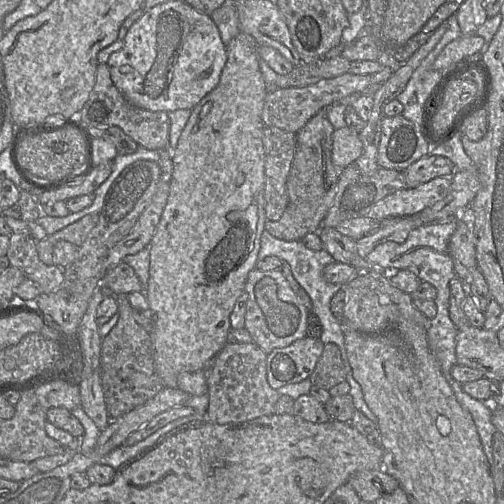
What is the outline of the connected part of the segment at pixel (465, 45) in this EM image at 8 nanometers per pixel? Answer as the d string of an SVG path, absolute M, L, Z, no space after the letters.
M462 35L446 45L436 58L433 69L445 71L464 57L482 57L487 45L478 35Z

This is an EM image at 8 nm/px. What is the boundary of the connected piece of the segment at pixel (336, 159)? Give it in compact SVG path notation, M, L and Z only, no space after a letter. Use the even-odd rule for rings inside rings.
M348 126L334 130L331 160L337 169L352 165L361 156L363 143L359 133Z

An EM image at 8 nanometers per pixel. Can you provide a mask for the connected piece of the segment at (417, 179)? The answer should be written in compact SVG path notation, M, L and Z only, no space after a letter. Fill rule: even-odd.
M428 154L402 172L407 188L415 188L437 177L451 177L455 166L449 158Z

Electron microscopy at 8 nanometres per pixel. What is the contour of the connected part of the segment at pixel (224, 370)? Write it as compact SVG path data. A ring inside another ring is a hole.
M254 342L251 343L231 343L226 344L222 350L215 356L209 367L206 369L207 373L207 386L208 386L208 395L209 395L209 404L207 412L205 413L204 419L208 422L212 422L215 424L229 424L229 423L243 423L246 421L250 421L256 419L261 416L273 415L275 404L278 401L280 395L278 390L273 389L268 381L266 375L266 358L267 354Z

